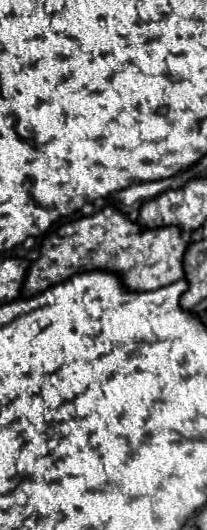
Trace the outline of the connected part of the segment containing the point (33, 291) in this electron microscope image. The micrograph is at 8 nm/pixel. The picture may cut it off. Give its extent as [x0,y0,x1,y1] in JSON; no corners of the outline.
[23,205,189,297]

